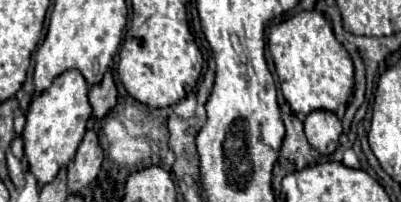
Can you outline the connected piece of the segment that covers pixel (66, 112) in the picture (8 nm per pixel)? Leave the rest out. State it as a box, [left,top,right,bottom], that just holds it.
[22,70,92,186]

